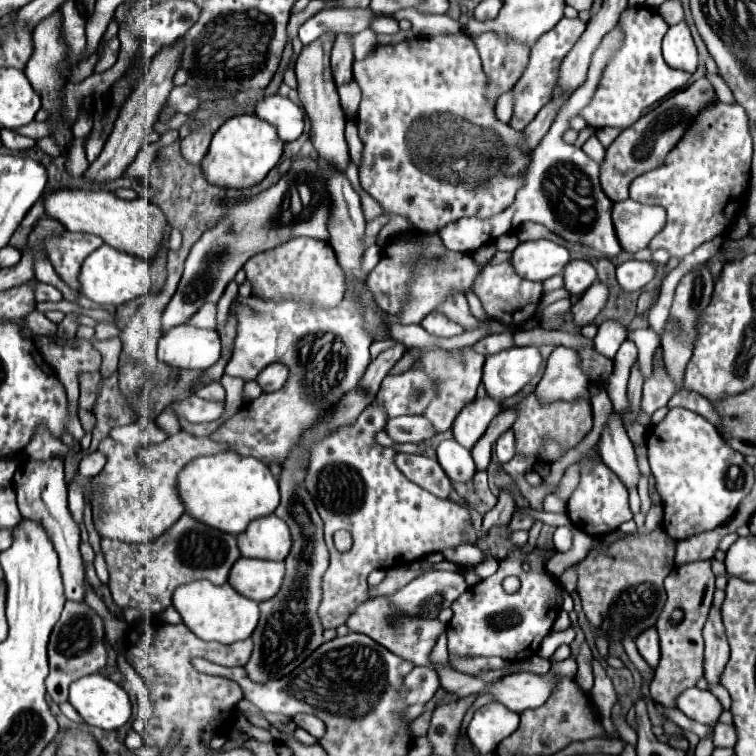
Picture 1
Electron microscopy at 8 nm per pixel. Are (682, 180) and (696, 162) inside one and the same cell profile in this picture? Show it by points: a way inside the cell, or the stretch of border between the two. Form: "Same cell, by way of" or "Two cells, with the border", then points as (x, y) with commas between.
Same cell, by way of (690, 172)

